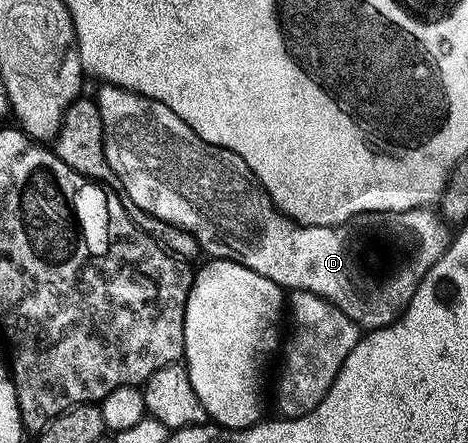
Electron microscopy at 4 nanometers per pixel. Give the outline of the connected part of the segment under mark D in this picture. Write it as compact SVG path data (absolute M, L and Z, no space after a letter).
M104 83L99 87L101 89L97 91L96 97L94 96L94 104L100 110L100 122L104 132L104 158L110 167L113 178L117 182L120 180L120 185L124 188L125 195L129 197L127 200L131 204L139 207L145 215L155 219L157 222L164 225L174 225L178 229L185 229L200 244L201 250L205 254L208 253L207 256L209 258L237 261L239 265L245 265L250 271L258 271L258 275L266 275L266 279L278 283L281 289L285 291L313 293L330 303L334 303L343 313L350 315L352 322L359 325L361 330L381 329L383 325L388 325L390 322L400 318L400 314L404 312L404 309L410 303L414 291L418 291L426 271L430 271L430 267L434 267L434 263L438 263L438 259L446 251L450 240L450 229L439 212L432 207L421 207L419 209L411 209L410 211L398 211L397 213L394 211L359 213L357 217L351 217L343 225L299 225L296 221L277 212L272 202L269 201L268 194L260 188L259 184L254 180L251 171L246 167L246 163L234 151L223 149L222 147L214 147L210 143L206 143L182 119L178 119L178 115L174 115L174 111L170 111L170 107L166 107L162 103L151 101L148 97L120 89L117 85Z

